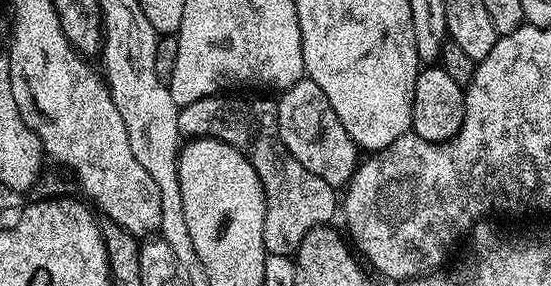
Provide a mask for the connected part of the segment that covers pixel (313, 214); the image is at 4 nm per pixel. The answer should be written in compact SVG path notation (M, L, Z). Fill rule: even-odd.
M216 94L206 96L197 102L189 102L179 110L177 126L179 135L183 138L206 138L208 140L220 140L229 146L236 148L240 154L257 170L257 178L261 178L263 193L267 199L267 213L265 214L265 246L272 256L294 257L295 252L305 239L309 230L320 228L332 223L337 216L337 192L331 187L325 178L317 178L317 174L309 174L293 154L281 142L279 123L277 122L277 104L272 100L238 100L235 94Z

